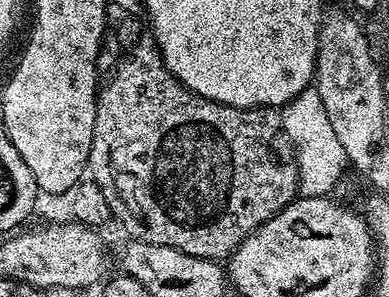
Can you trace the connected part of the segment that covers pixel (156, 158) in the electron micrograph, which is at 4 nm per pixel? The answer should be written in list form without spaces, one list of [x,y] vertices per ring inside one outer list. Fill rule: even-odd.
[[[149,42],[136,45],[101,84],[89,178],[104,189],[111,216],[122,222],[130,234],[127,236],[168,245],[192,253],[192,257],[229,260],[258,226],[293,203],[299,194],[297,168],[289,162],[278,164],[270,152],[270,142],[282,131],[281,117],[273,107],[233,107],[200,97],[168,70],[161,51]]]

